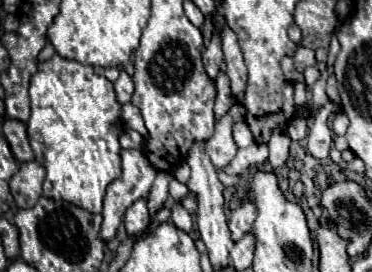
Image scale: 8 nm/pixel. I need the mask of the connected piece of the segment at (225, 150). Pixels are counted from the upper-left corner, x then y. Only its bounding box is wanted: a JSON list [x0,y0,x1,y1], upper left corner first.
[205,104,245,168]

